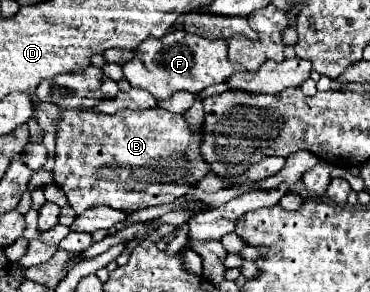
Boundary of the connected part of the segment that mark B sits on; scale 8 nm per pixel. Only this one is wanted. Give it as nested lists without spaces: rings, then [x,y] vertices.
[[[73,108],[61,110],[55,124],[57,156],[53,178],[55,184],[65,192],[69,206],[75,210],[75,214],[83,214],[87,208],[99,204],[125,212],[169,204],[183,196],[189,188],[197,186],[209,174],[209,164],[199,150],[201,132],[191,132],[183,114],[173,114],[163,108],[137,111],[123,109],[115,114],[103,114],[95,108]]]

